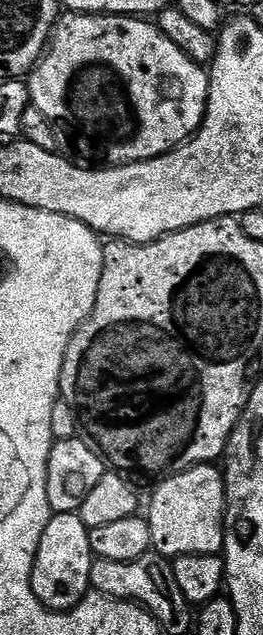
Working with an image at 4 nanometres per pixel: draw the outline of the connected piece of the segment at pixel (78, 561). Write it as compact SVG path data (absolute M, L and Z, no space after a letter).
M78 513L50 515L47 530L43 530L43 538L37 547L31 574L33 593L44 608L50 608L52 612L67 612L91 590L91 566L95 557L91 550L89 529Z

